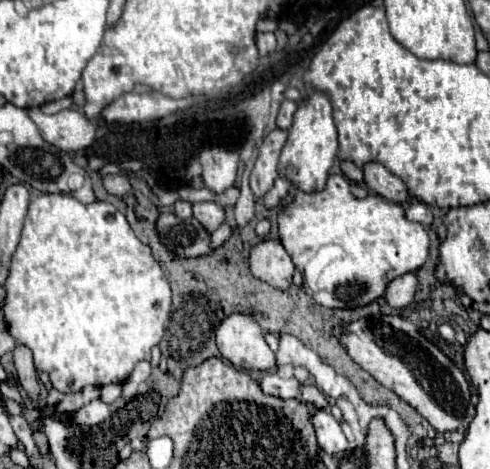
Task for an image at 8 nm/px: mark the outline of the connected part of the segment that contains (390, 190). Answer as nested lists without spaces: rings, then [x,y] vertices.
[[[366,162],[362,166],[362,172],[364,172],[364,184],[376,194],[392,202],[406,202],[410,198],[404,182],[394,174],[390,174],[380,162]]]

